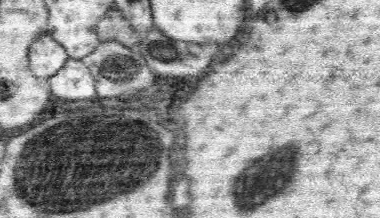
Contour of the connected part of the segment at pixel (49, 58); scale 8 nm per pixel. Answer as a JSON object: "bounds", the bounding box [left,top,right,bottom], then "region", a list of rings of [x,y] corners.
{"bounds":[28,32,69,80],"region":[[[48,32],[32,42],[28,54],[30,70],[36,77],[44,80],[55,76],[69,59],[64,46],[53,40]]]}

